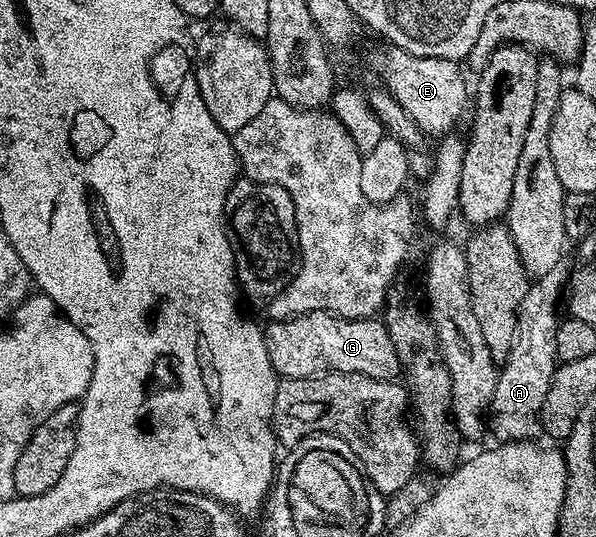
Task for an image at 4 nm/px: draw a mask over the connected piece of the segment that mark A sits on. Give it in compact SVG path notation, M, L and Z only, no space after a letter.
M557 265L552 267L552 271L548 271L548 275L533 278L530 290L526 292L524 299L520 299L514 342L506 360L501 362L496 391L488 410L489 432L494 432L499 437L499 442L534 441L542 433L544 399L554 378L554 370L559 364L556 355L556 331L560 320L558 305L560 309L564 290L572 276L572 269L568 265Z

